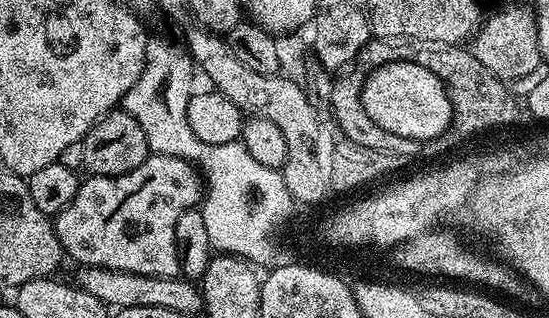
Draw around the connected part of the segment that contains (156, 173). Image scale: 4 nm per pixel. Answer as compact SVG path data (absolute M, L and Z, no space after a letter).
M155 153L130 173L118 177L86 176L75 191L75 199L57 213L53 230L57 232L64 256L78 261L81 267L94 265L148 277L175 277L181 272L175 247L175 222L185 209L194 208L202 197L203 181L194 166L178 157Z

